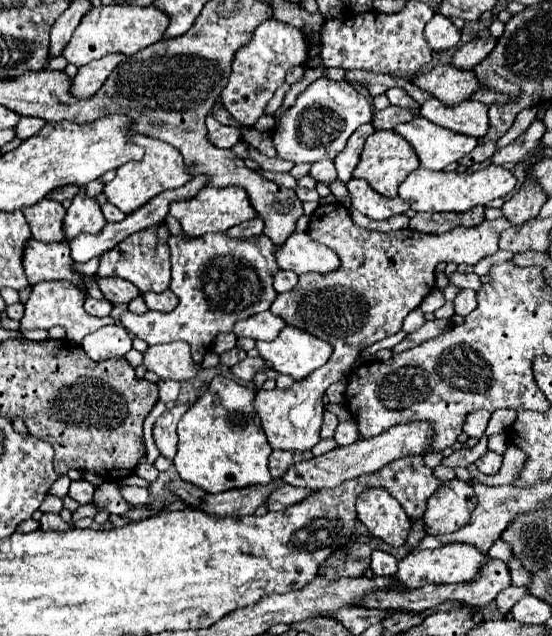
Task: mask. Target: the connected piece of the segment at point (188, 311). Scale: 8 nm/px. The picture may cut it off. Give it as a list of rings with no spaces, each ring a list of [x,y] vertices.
[[[206,233],[188,241],[170,237],[168,245],[172,253],[170,289],[180,299],[178,307],[170,313],[146,311],[136,315],[126,311],[120,315],[120,323],[134,337],[150,345],[186,341],[192,349],[194,363],[202,363],[218,333],[232,331],[236,321],[270,309],[278,295],[272,287],[272,279],[278,273],[274,243],[264,233],[250,239],[228,239],[222,233]]]

